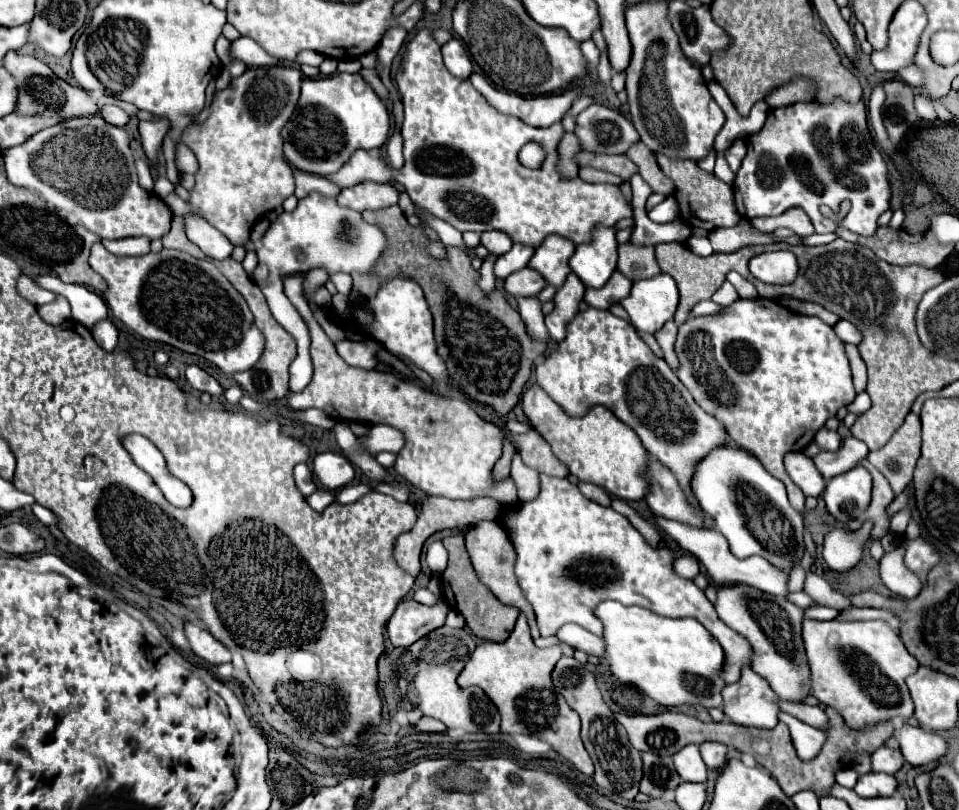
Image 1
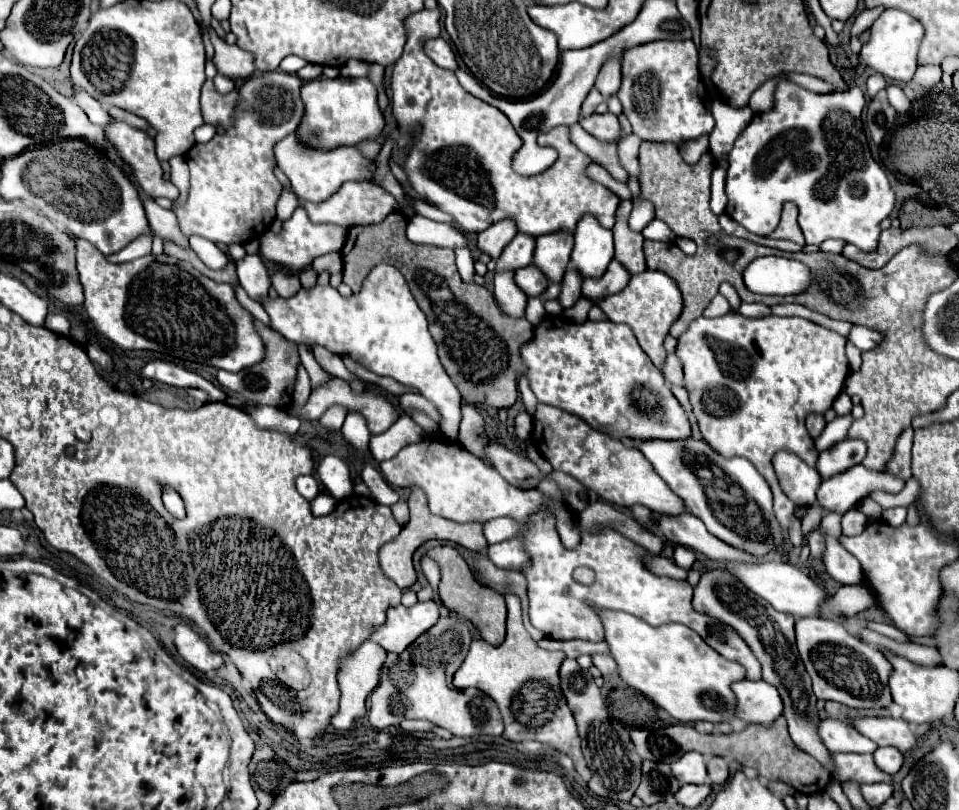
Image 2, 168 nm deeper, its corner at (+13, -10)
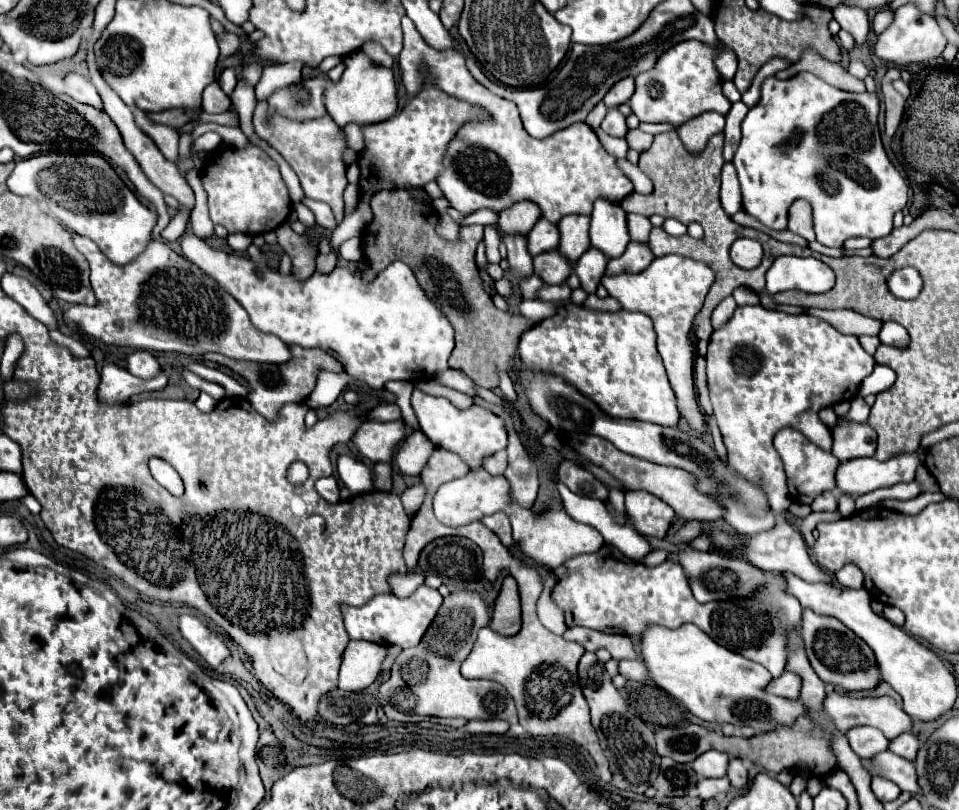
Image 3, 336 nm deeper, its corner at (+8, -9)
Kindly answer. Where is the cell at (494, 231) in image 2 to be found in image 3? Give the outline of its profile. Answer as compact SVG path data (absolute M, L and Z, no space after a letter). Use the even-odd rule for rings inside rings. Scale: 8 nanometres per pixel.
M524 200L524 202L516 202L512 208L500 212L496 226L502 234L522 234L524 236L532 230L532 226L538 222L538 218L540 218L538 206Z

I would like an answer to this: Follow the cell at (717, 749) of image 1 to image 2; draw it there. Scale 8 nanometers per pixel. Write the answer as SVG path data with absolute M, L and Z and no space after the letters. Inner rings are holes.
M709 757L707 771L709 771L709 783L713 783L713 785L725 785L729 779L727 761L721 757Z

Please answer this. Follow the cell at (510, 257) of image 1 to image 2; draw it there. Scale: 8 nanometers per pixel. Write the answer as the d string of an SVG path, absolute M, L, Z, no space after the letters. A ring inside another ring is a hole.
M517 233L517 237L503 249L501 257L497 259L497 269L519 269L533 261L535 251L535 237L527 233Z

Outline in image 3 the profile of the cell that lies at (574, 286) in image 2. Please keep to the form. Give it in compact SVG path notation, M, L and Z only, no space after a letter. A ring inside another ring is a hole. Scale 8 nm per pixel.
M586 250L580 260L576 262L574 266L574 272L578 274L580 278L580 286L586 294L594 294L596 292L596 286L600 284L600 278L604 276L604 270L606 270L606 262L608 258L600 252L600 250Z

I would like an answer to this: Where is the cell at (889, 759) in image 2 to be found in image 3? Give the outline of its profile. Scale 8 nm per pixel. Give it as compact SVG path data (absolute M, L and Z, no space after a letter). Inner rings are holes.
M910 732L900 734L898 738L894 738L894 740L888 744L888 750L890 750L890 752L896 752L898 756L902 756L902 758L906 758L906 760L914 760L918 748L920 748L920 744L918 744L916 736L910 734Z

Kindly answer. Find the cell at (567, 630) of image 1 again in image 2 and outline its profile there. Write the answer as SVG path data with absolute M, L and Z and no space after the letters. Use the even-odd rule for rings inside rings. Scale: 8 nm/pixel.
M593 655L593 663L595 667L603 673L603 675L613 675L617 673L617 663L611 655Z

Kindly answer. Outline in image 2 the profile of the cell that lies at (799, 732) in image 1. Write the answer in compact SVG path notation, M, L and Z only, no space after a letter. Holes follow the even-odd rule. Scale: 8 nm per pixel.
M835 753L833 755L835 767L837 767L837 779L847 781L853 779L857 783L893 783L893 777L889 773L883 773L875 761L873 755L857 755L857 753Z

